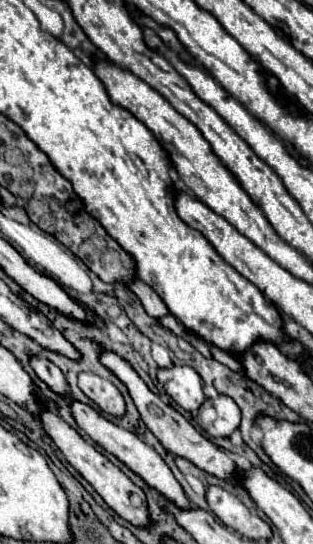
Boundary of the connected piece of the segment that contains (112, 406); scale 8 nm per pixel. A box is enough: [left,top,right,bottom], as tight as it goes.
[78,373,124,417]

